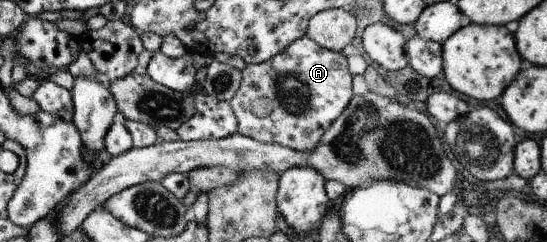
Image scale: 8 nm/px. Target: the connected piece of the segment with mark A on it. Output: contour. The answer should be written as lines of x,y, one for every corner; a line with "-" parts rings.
303,36
267,62
247,64
241,89
229,102
237,117
237,133
261,143
279,144
297,151
313,151
354,96
348,61

